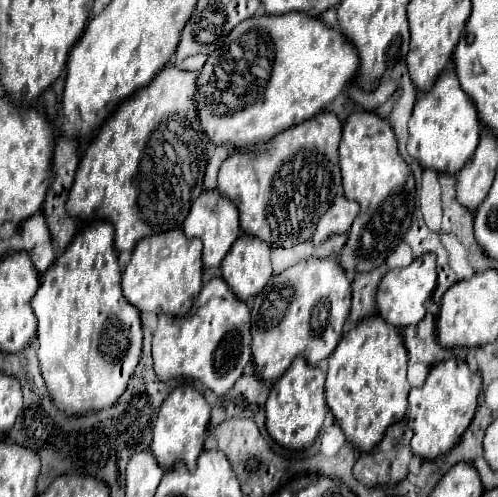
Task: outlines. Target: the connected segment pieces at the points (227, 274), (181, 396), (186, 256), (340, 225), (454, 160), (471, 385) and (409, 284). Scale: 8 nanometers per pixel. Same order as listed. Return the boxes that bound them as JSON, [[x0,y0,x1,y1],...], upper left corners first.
[[221,234,271,300],[151,386,209,470],[123,230,203,316],[313,194,359,246],[407,70,481,174],[407,358,481,460],[377,254,437,328]]

